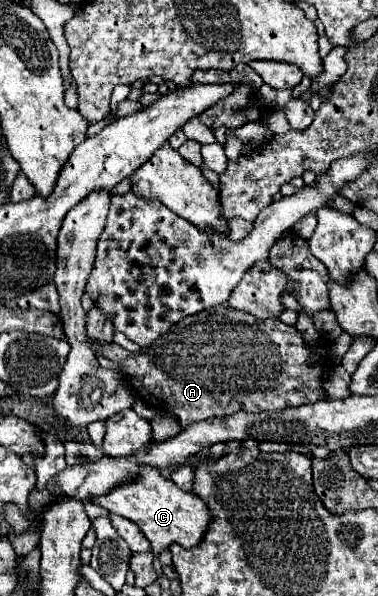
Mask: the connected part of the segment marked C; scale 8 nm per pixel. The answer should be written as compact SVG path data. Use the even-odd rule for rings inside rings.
M152 466L144 470L144 474L140 476L140 482L118 486L116 490L112 490L112 494L104 494L102 498L90 498L90 502L106 508L110 514L124 516L132 520L134 524L138 524L138 528L144 532L144 536L148 538L152 546L155 556L153 565L159 577L164 577L163 567L158 557L160 550L168 548L172 542L184 548L196 546L202 540L208 520L210 520L206 504L196 494L180 490L170 478L164 478L158 470L152 470Z

